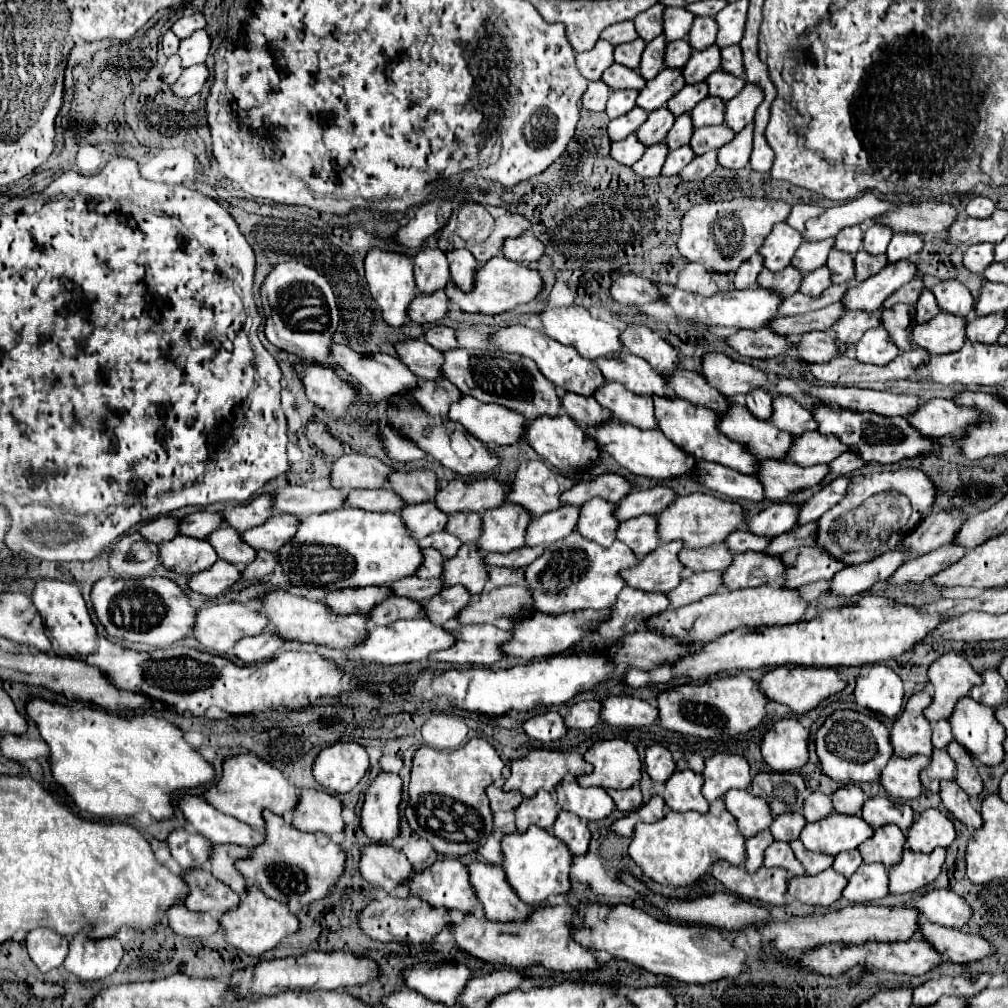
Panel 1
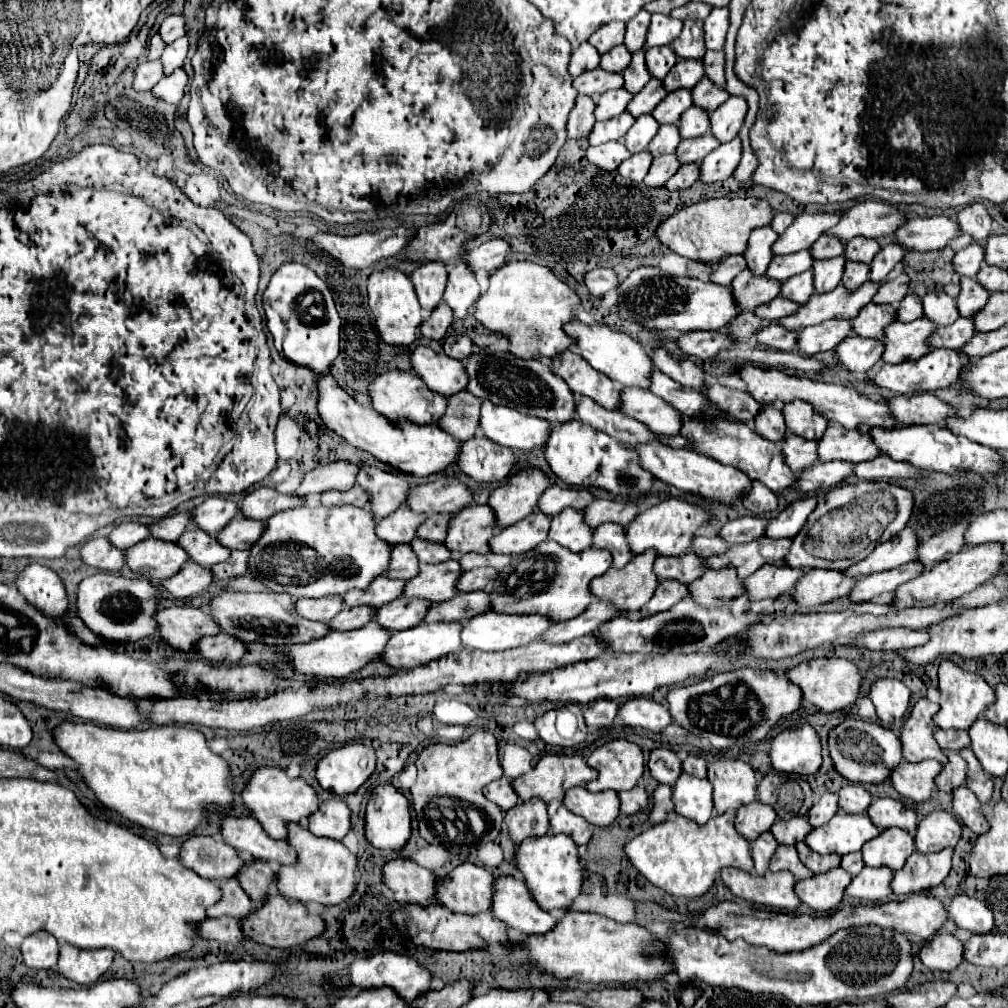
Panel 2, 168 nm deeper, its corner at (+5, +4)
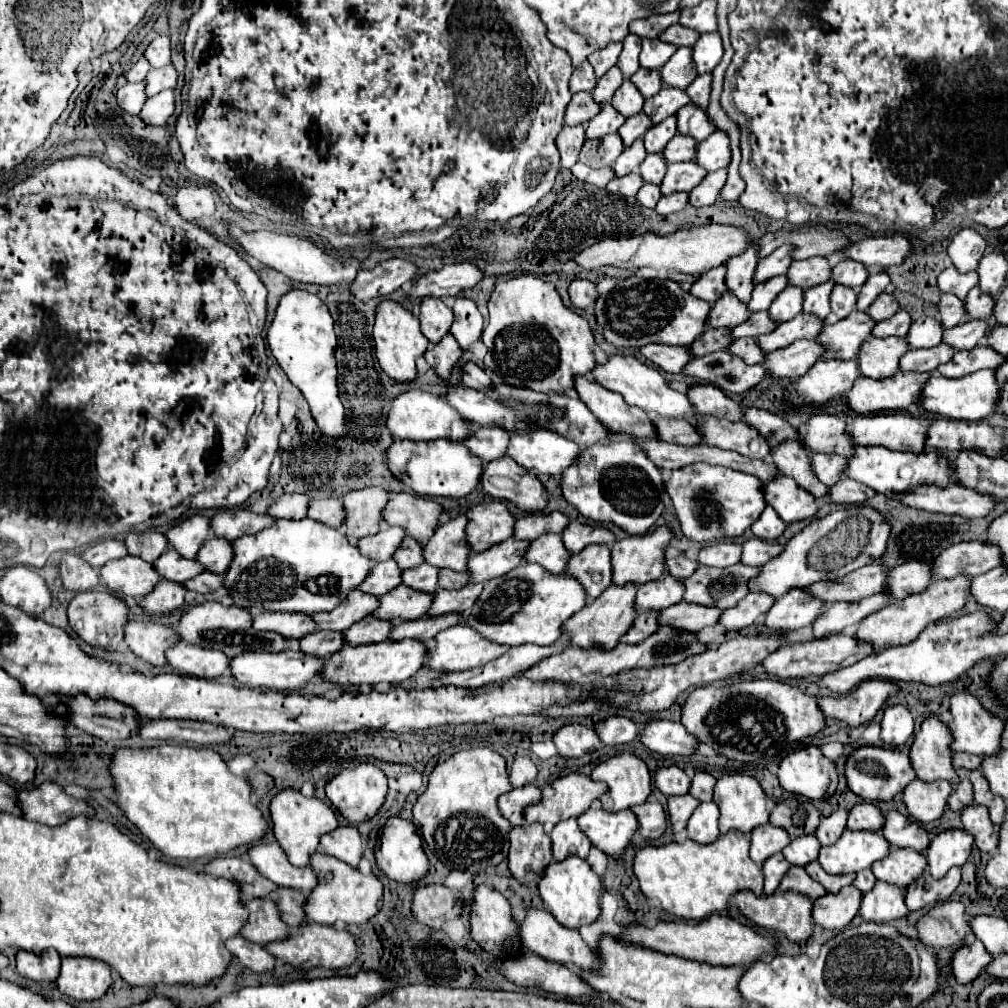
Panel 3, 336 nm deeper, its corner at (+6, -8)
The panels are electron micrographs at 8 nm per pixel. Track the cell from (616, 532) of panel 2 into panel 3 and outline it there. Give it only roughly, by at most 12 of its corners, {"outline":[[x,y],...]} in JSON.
{"outline":[[589,545],[563,573],[581,583],[587,603],[611,585],[609,549]]}

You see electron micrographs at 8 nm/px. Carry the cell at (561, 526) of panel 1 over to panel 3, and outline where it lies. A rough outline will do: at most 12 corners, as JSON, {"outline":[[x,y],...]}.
{"outline":[[511,537],[469,555],[469,583],[519,567],[529,541]]}

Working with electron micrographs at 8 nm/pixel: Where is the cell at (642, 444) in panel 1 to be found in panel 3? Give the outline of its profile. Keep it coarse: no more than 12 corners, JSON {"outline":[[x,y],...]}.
{"outline":[[707,463],[667,493],[697,543],[741,537],[767,505],[763,481]]}

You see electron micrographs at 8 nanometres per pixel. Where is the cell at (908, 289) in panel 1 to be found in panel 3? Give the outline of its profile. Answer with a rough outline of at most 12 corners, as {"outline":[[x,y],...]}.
{"outline":[[881,293],[869,307],[873,321],[889,319],[899,311],[891,293]]}

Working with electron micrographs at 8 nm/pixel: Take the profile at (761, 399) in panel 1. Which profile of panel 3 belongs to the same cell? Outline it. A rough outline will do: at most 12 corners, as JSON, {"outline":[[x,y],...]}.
{"outline":[[797,441],[773,447],[773,463],[821,501],[829,487],[813,473],[809,451]]}

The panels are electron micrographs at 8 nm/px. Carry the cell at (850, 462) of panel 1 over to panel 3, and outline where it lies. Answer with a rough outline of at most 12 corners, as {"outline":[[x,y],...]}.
{"outline":[[963,485],[915,489],[901,503],[979,519],[999,499]]}

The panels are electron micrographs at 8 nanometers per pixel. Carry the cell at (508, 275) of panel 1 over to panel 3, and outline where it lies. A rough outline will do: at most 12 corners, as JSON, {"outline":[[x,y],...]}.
{"outline":[[521,273],[489,299],[485,367],[565,393],[597,365],[585,317]]}

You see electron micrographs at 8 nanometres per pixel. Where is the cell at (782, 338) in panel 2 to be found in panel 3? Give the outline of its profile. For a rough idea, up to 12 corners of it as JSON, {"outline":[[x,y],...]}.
{"outline":[[753,337],[733,339],[729,353],[747,365],[761,363],[765,353]]}

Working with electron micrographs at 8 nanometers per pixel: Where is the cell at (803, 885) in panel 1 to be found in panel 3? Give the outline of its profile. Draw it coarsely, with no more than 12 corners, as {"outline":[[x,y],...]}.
{"outline":[[853,885],[813,901],[813,921],[843,929],[859,913]]}

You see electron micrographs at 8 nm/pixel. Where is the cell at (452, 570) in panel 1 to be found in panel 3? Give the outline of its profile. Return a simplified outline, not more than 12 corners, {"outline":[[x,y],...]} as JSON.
{"outline":[[405,585],[379,597],[371,613],[383,621],[411,621],[427,613],[431,595]]}

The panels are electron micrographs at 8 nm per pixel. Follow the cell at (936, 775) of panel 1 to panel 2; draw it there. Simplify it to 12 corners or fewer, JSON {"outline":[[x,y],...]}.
{"outline":[[944,749],[948,763],[936,775],[942,793],[964,783],[966,763],[960,753]]}

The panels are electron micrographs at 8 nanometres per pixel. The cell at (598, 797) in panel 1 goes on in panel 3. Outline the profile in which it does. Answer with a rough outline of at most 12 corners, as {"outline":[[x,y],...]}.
{"outline":[[589,809],[577,823],[613,859],[625,857],[639,821],[631,809]]}

